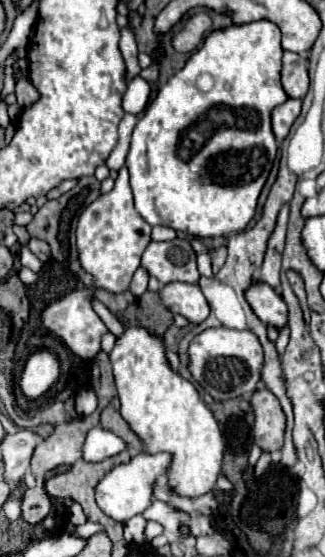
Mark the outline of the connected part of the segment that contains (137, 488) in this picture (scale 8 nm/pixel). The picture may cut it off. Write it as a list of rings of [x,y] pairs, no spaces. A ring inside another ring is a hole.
[[[141,452],[135,458],[131,458],[131,462],[115,466],[97,484],[97,504],[99,504],[99,508],[109,518],[113,518],[115,522],[121,522],[121,524],[125,524],[135,514],[141,514],[153,502],[153,484],[157,482],[159,476],[165,474],[165,470],[169,468],[169,462],[171,462],[171,456],[165,454],[165,452],[159,452],[159,454],[143,454]]]

